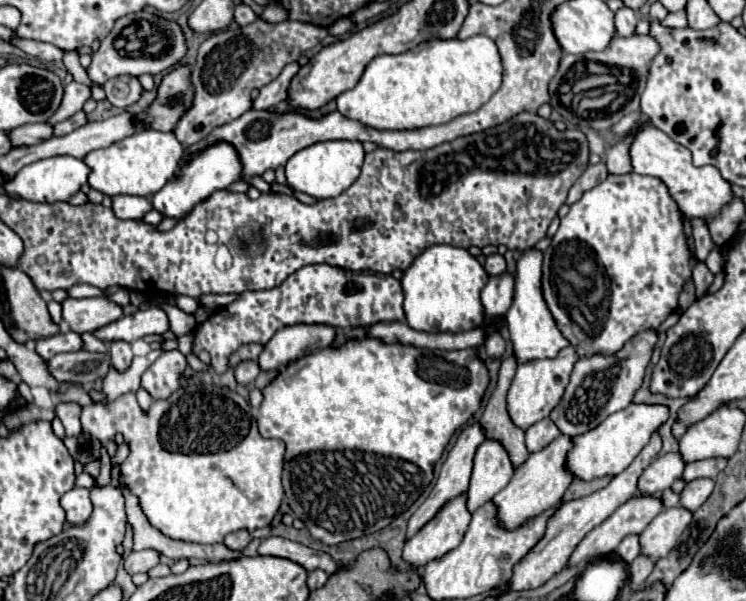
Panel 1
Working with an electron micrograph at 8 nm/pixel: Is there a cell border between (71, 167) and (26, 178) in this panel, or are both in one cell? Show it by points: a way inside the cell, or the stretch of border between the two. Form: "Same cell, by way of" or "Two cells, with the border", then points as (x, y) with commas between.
Same cell, by way of (40, 180), (30, 174)

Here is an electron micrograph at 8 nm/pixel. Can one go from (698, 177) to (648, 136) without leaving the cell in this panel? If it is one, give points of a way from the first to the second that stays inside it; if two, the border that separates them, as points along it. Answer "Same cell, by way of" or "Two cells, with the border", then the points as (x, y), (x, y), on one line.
Same cell, by way of (672, 154)

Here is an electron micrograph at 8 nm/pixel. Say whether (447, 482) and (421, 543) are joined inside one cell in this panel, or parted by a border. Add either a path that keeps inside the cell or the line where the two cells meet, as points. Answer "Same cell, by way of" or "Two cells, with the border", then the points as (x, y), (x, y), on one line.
Two cells, with the border (405, 541), (415, 536), (450, 500), (467, 493)

